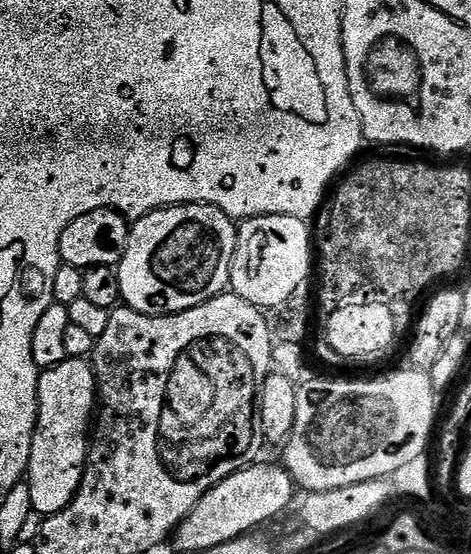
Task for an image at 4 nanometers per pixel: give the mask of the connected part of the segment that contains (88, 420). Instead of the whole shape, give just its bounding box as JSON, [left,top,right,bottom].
[26,359,98,518]

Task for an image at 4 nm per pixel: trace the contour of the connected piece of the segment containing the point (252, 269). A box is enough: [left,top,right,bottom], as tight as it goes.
[231,216,314,310]

